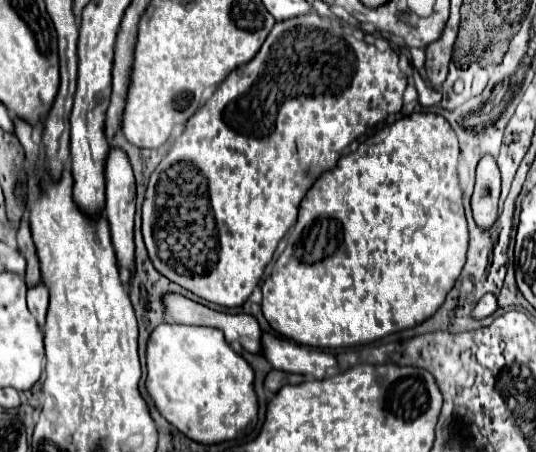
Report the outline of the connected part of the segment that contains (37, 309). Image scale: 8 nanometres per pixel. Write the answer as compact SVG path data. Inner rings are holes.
M39 283L37 289L29 289L27 291L27 307L29 307L31 315L37 319L39 329L43 329L43 325L45 325L47 303L49 303L49 291L45 289L43 283Z

